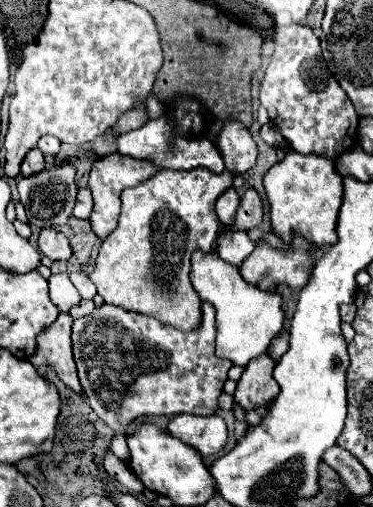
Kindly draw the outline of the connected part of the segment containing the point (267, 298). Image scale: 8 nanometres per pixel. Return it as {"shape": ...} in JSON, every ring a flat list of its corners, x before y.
{"shape":[[194,253,190,279,200,299,210,301,216,309,216,357,246,367,246,363,262,355,270,347,270,341,282,331,284,311,280,307,280,297,246,283,238,267,228,265,218,255]]}

